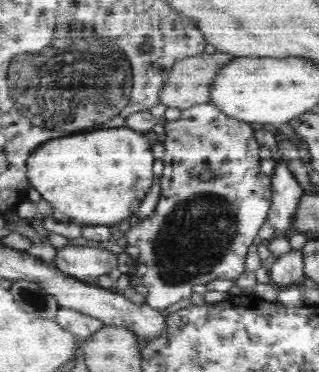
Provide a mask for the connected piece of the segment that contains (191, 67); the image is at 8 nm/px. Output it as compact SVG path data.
M215 52L179 60L162 82L158 102L166 108L179 108L181 111L208 103L207 85L214 78L214 72L232 58Z

